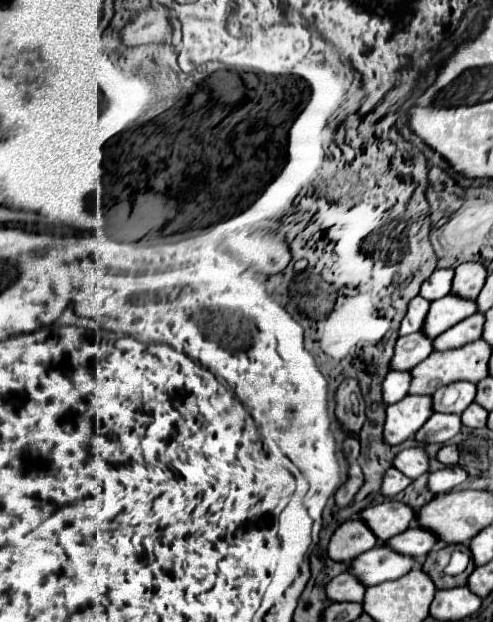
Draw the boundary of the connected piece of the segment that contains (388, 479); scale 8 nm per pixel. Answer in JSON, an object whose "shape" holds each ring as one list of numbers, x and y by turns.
{"shape":[[391,467,391,469,387,469,387,473,383,473,383,479,381,479,381,495,383,497,393,497,399,491,403,491,409,483,411,483,411,479,407,479,397,469]]}

